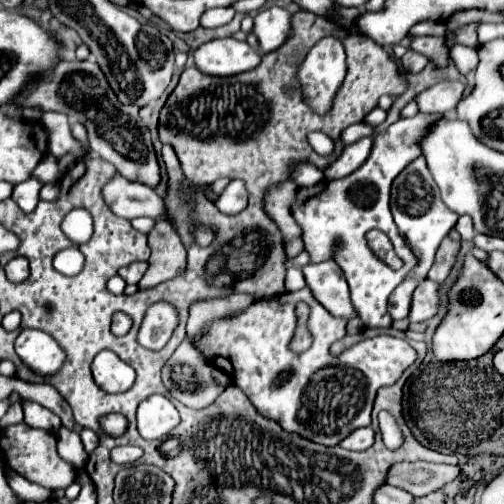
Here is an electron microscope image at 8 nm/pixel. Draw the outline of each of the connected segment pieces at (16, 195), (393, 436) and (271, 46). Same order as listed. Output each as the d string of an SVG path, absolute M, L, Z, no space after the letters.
M28 179L20 185L14 185L12 189L12 199L20 205L22 211L34 211L36 203L38 203L38 191L40 191L42 183L38 179Z
M388 411L378 413L378 427L382 433L382 441L388 449L396 449L402 445L402 433L400 433L394 417Z
M280 7L264 9L254 19L254 35L260 41L264 53L278 49L290 33L290 13Z

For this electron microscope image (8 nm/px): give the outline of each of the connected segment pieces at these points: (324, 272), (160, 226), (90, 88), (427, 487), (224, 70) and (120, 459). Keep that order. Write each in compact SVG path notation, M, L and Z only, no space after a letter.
M334 261L308 263L302 271L312 295L324 309L328 309L328 313L334 317L344 317L346 321L358 317L354 305L350 303L344 275Z
M164 219L156 221L146 237L148 237L148 247L152 251L152 255L150 255L150 267L144 273L144 277L140 279L138 289L150 289L150 287L156 287L164 281L170 281L174 277L178 277L186 267L186 249L184 249L180 237L176 235L176 231L172 229L172 225L168 221L164 221Z
M58 61L56 73L52 73L48 81L40 81L28 97L28 105L38 105L42 111L66 113L68 117L80 121L88 131L88 143L96 155L112 163L130 181L140 181L148 187L158 185L160 167L150 133L138 117L138 107L124 107L118 101L96 61Z
M426 461L416 463L396 463L386 473L386 483L400 487L414 497L428 495L458 475L458 465L436 465Z
M228 37L202 45L194 53L194 63L202 73L228 77L256 69L256 65L260 65L260 55L246 41Z
M117 446L110 451L111 460L116 465L130 465L142 457L142 449L136 446Z

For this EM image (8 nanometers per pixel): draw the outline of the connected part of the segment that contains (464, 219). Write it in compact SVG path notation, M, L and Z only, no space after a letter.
M462 215L462 217L458 219L458 223L454 225L454 229L462 235L462 241L472 241L474 235L476 235L476 231L474 231L474 227L472 227L472 219L470 219L468 215Z

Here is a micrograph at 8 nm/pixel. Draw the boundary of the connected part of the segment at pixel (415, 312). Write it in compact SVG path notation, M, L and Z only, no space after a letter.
M430 279L422 281L412 295L412 309L408 313L408 321L426 321L438 311L438 283Z

